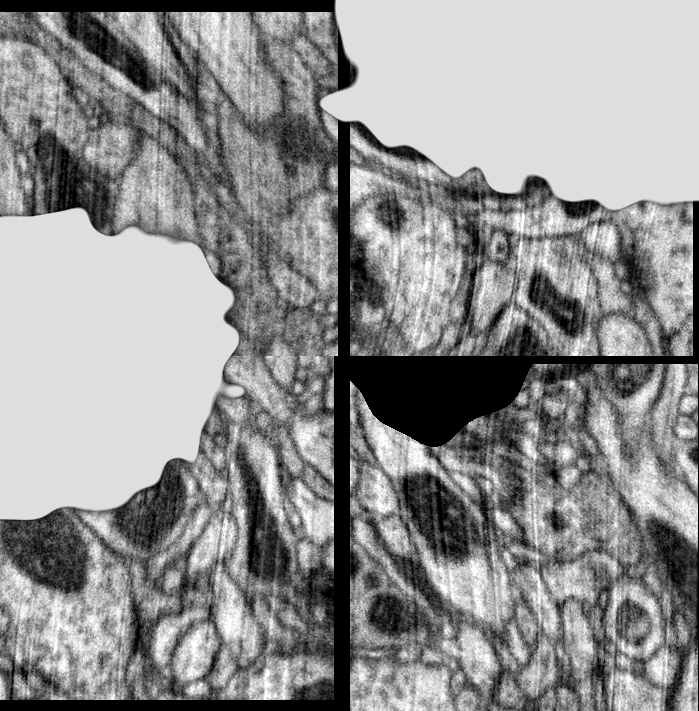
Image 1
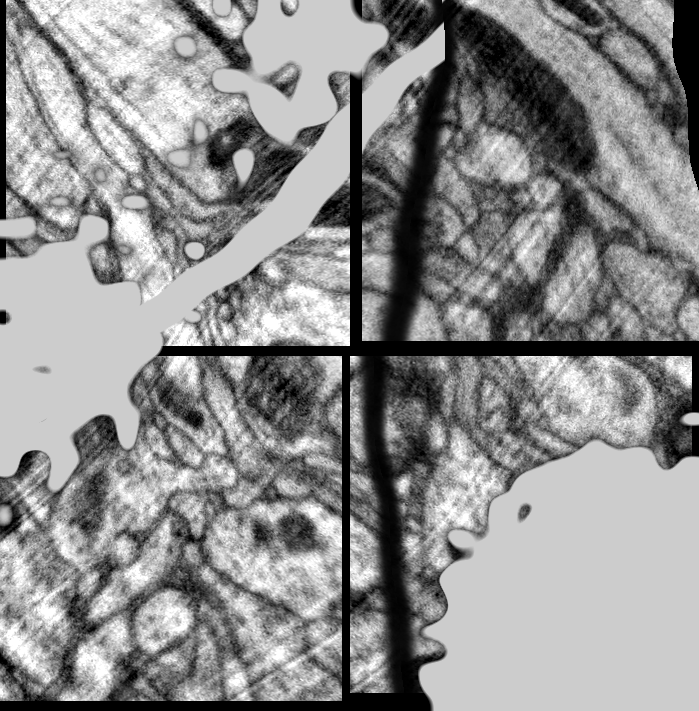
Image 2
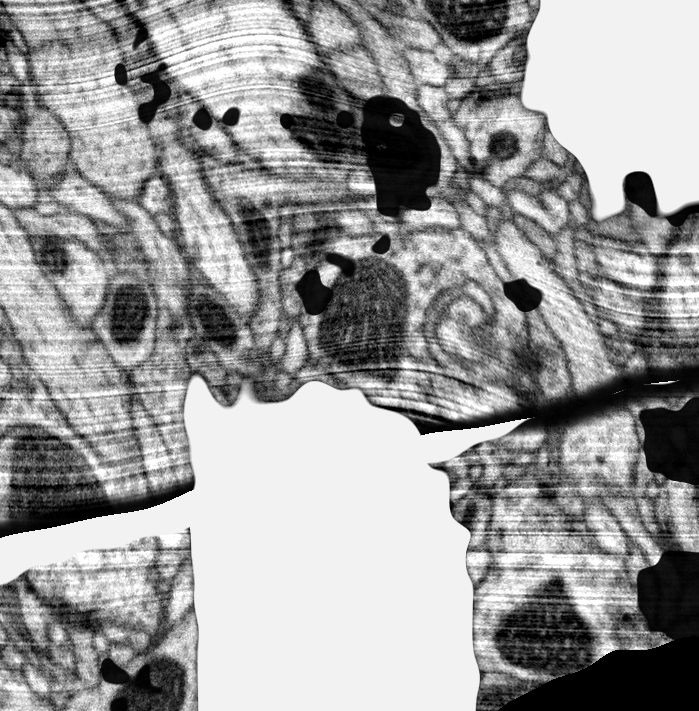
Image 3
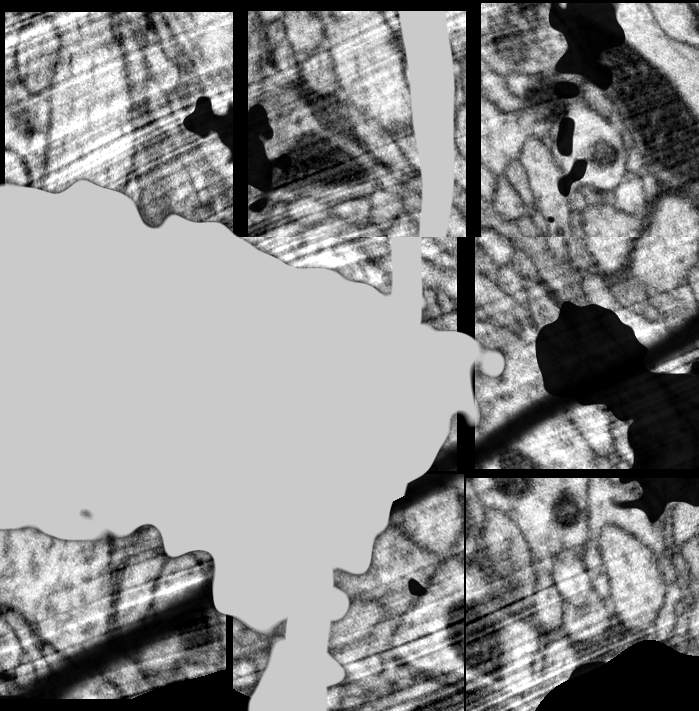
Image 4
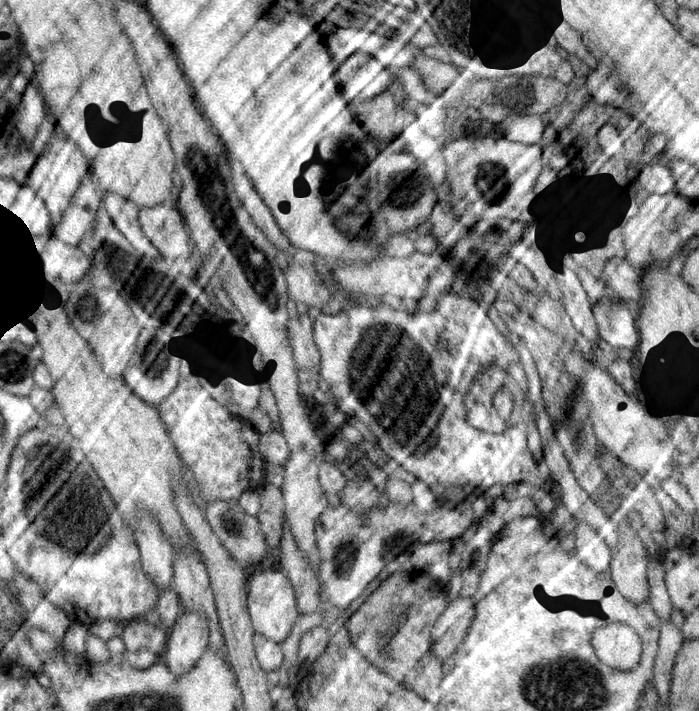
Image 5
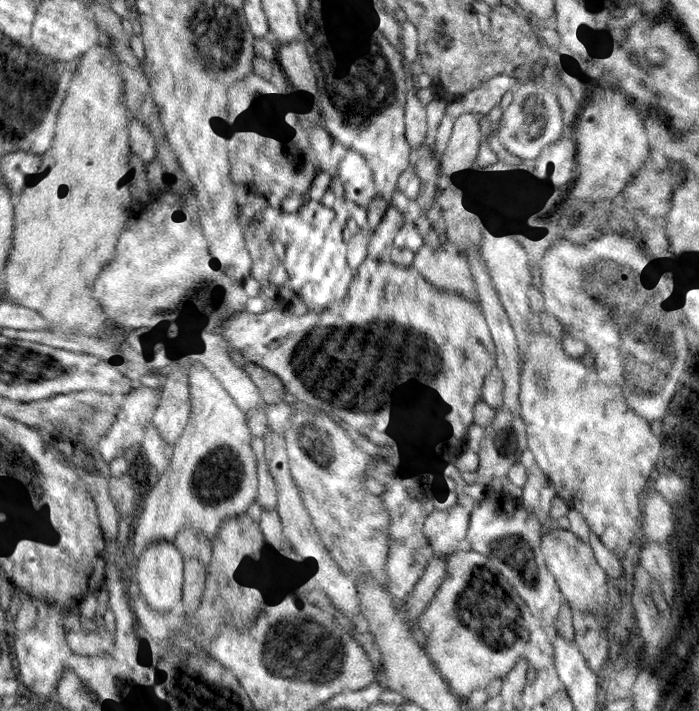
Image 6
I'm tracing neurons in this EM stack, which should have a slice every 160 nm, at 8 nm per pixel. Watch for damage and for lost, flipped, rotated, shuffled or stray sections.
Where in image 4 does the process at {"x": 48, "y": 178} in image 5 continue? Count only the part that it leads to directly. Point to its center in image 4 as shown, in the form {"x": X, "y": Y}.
{"x": 38, "y": 51}

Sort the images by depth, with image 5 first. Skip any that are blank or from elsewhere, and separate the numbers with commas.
5, 3, 2, 4, 1, 6

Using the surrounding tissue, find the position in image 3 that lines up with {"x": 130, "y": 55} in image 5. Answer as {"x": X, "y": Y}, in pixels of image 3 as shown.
{"x": 109, "y": 44}

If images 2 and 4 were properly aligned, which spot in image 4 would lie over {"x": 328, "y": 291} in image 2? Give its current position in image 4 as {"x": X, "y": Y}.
{"x": 313, "y": 245}

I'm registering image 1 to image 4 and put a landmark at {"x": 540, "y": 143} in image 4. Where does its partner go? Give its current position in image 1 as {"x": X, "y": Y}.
{"x": 582, "y": 618}

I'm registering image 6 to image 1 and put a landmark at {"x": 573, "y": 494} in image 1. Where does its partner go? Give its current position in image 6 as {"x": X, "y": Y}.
{"x": 475, "y": 23}

